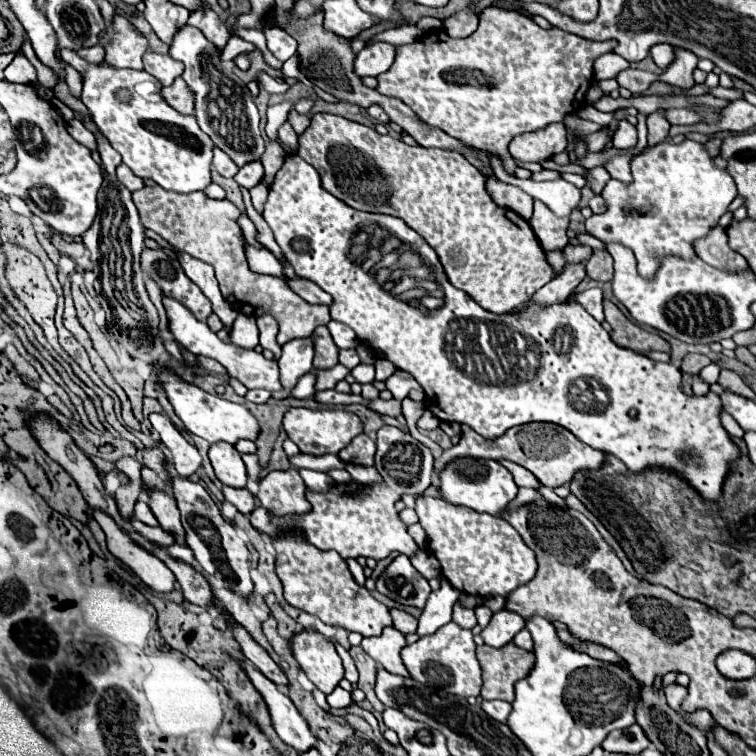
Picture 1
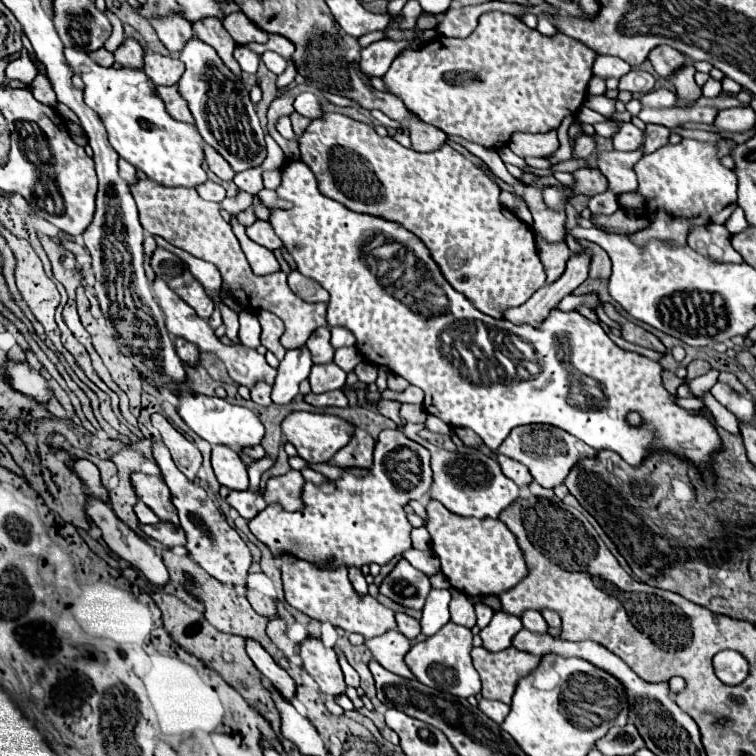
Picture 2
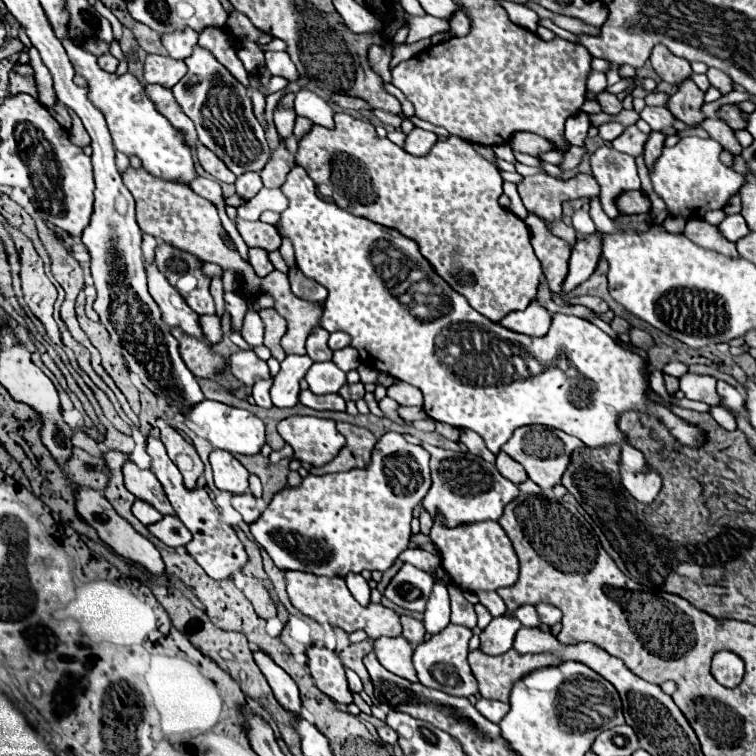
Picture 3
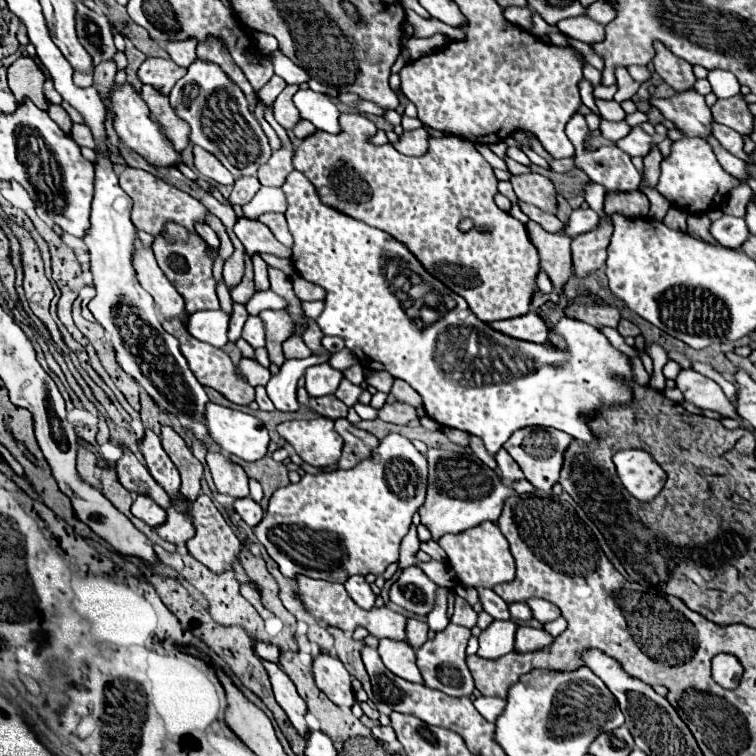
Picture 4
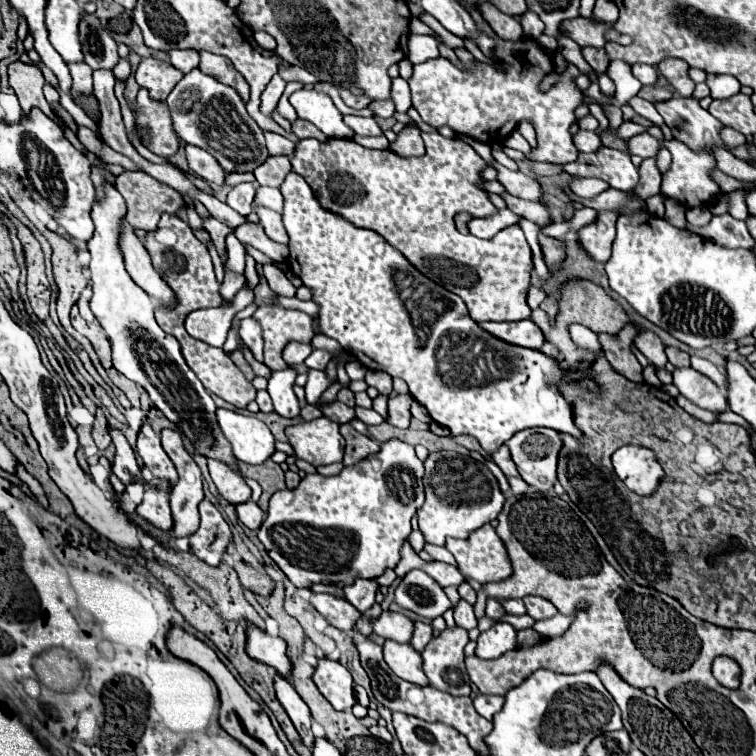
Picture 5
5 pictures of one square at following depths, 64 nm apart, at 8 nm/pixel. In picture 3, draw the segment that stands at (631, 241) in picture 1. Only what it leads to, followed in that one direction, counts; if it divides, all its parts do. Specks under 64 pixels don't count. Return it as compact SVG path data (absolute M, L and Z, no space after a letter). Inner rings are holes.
M698 136L682 138L676 146L664 148L662 156L650 170L650 180L656 194L666 202L670 214L682 212L686 218L702 218L706 210L724 208L730 196L742 188L744 176L724 166L718 158L720 152L722 146L716 140L704 140Z

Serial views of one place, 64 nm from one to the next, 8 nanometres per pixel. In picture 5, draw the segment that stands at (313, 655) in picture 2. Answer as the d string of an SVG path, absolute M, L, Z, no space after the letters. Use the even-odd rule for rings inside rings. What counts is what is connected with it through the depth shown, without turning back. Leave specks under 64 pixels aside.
M320 658L314 672L314 684L336 710L348 710L356 704L352 674L340 662Z

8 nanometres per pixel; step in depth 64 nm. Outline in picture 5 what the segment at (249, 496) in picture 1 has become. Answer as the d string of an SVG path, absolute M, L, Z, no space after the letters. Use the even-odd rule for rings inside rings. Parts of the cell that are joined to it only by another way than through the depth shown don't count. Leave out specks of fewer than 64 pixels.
M252 500L244 502L244 504L238 504L236 512L238 512L238 518L244 522L244 526L248 526L250 530L258 530L262 526L262 522L264 522L264 512Z

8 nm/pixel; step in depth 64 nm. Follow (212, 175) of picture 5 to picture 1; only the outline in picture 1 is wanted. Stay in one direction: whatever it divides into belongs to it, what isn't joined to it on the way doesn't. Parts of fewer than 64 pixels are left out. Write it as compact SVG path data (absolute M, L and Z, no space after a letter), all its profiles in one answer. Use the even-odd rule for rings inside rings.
M214 146L212 166L216 168L216 172L218 172L222 178L232 178L232 176L238 172L238 166L236 166L220 148L216 148L216 146Z

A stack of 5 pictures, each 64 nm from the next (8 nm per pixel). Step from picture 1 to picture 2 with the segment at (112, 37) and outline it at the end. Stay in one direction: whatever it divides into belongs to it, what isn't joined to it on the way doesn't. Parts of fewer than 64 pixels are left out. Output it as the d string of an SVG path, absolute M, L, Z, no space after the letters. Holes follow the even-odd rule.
M132 38L124 40L122 46L114 52L116 62L120 62L124 68L142 68L142 56L142 46Z

